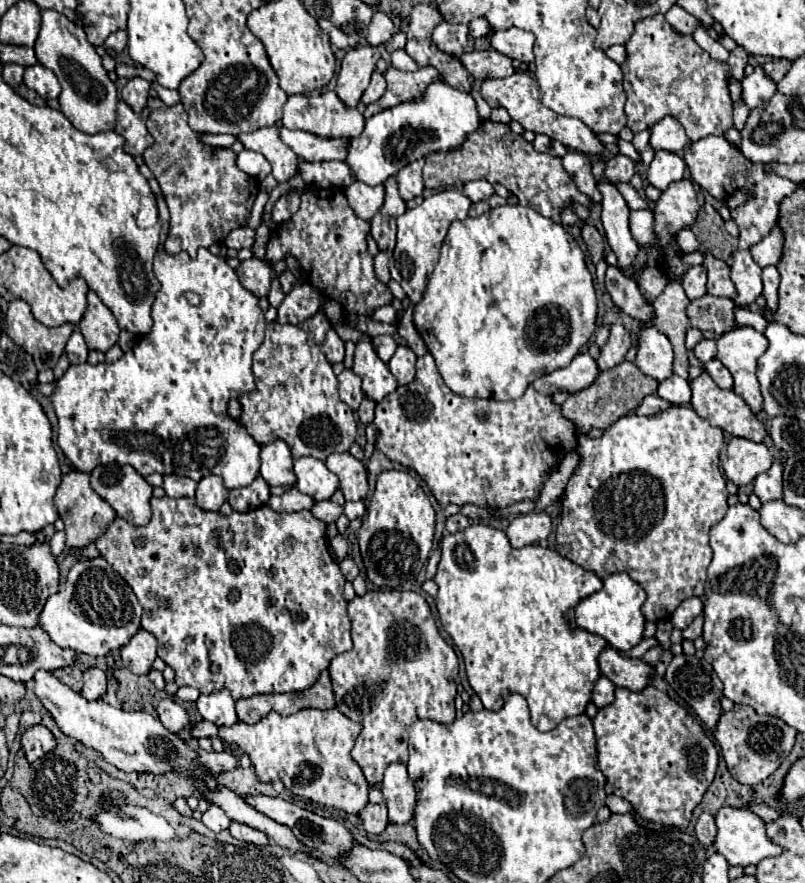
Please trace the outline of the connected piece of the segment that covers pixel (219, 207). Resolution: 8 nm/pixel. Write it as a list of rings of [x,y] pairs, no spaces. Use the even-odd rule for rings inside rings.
[[[149,97],[147,107],[150,115],[146,126],[154,136],[154,144],[144,152],[144,162],[156,176],[170,210],[170,234],[164,248],[168,254],[178,254],[184,250],[196,258],[196,250],[200,246],[210,248],[214,242],[224,240],[230,230],[246,226],[258,194],[258,180],[236,166],[236,152],[232,148],[212,148],[200,140],[200,134],[188,126],[188,114],[184,112],[182,102],[168,108],[160,98]]]

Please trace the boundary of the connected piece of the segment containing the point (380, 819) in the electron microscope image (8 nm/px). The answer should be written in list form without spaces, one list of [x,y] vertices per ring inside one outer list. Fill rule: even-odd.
[[[368,804],[358,816],[362,820],[364,830],[370,834],[380,834],[388,826],[388,814],[384,804]]]

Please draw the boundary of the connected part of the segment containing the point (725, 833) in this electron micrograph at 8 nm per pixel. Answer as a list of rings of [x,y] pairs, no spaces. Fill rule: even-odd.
[[[732,806],[720,808],[720,812],[716,814],[716,826],[718,826],[718,836],[714,840],[714,850],[724,854],[730,866],[758,864],[764,858],[778,856],[782,852],[782,848],[768,838],[766,822],[746,808],[732,808]]]

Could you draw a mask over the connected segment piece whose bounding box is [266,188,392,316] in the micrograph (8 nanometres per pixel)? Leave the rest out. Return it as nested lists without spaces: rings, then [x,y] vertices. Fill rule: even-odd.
[[[310,188],[302,194],[302,204],[296,214],[292,214],[290,220],[280,222],[278,228],[272,232],[268,244],[266,244],[266,260],[268,264],[276,264],[278,260],[284,260],[286,256],[294,256],[304,272],[310,278],[310,284],[316,286],[326,298],[332,298],[340,302],[348,312],[352,314],[372,314],[376,308],[386,306],[392,302],[392,294],[386,284],[382,284],[374,274],[374,258],[370,256],[366,248],[366,238],[370,234],[370,222],[364,222],[354,214],[354,210],[348,206],[348,200],[344,196],[344,190],[338,188],[320,188],[318,196],[316,190],[310,192]]]

